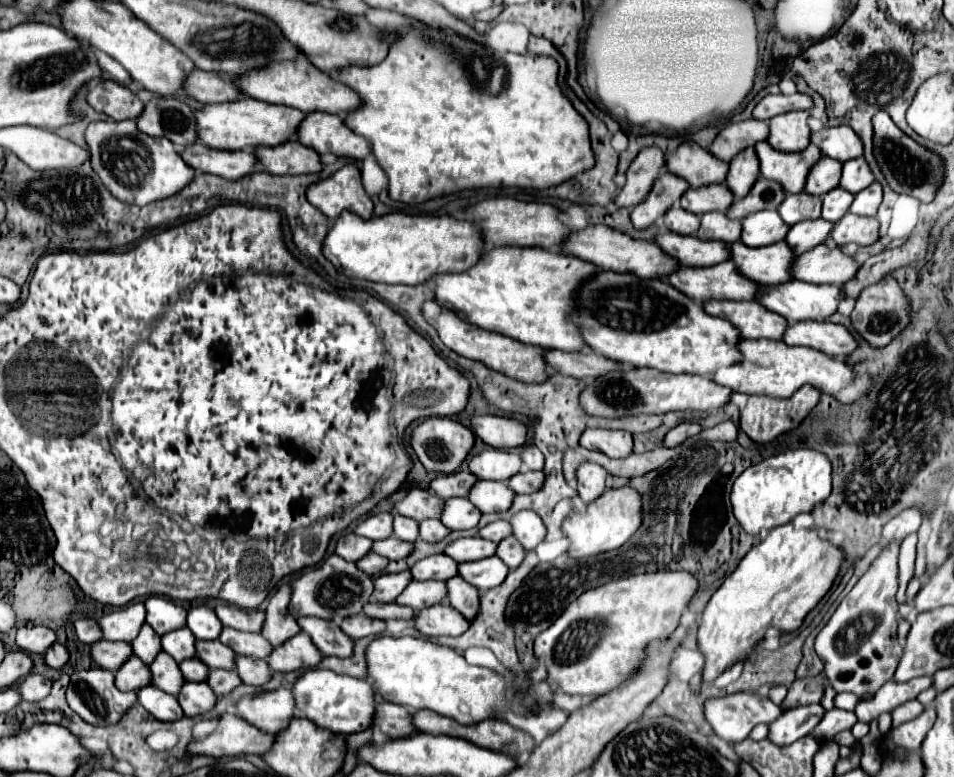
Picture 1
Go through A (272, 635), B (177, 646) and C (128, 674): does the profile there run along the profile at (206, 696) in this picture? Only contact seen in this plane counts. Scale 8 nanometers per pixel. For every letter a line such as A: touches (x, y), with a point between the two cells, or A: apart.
A: apart
B: apart
C: apart

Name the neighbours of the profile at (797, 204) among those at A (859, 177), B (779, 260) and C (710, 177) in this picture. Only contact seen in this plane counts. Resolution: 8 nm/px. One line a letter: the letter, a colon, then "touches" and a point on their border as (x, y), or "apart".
A: apart
B: apart
C: apart

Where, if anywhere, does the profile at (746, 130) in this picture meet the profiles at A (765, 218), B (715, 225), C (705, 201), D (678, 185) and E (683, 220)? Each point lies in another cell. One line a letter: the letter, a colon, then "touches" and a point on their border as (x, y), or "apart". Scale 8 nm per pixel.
A: apart
B: apart
C: apart
D: apart
E: apart

